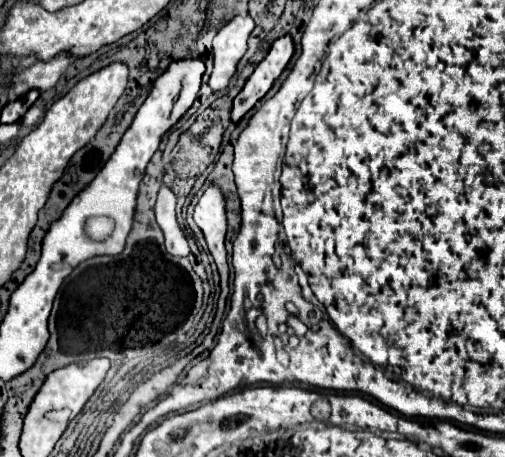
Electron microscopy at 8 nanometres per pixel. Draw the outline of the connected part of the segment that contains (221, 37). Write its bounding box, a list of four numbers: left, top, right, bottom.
[208,16,254,92]

